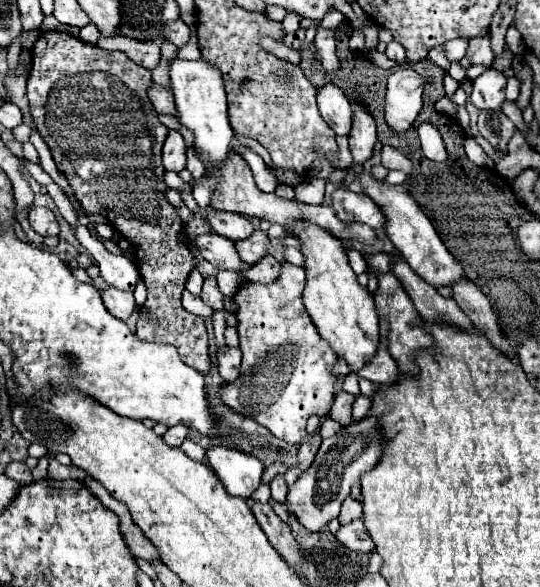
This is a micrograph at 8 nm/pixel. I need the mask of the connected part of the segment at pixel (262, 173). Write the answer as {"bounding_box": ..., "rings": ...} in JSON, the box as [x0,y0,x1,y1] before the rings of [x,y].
{"bounding_box":[231,139,277,193],"rings":[[[235,139],[235,141],[231,143],[231,149],[237,151],[237,153],[249,163],[249,167],[251,167],[251,171],[253,171],[253,177],[255,177],[255,183],[257,183],[259,191],[263,191],[263,193],[275,191],[275,187],[277,187],[277,177],[275,177],[275,173],[263,163],[263,159],[261,159],[253,149],[245,147],[239,139]]]}

